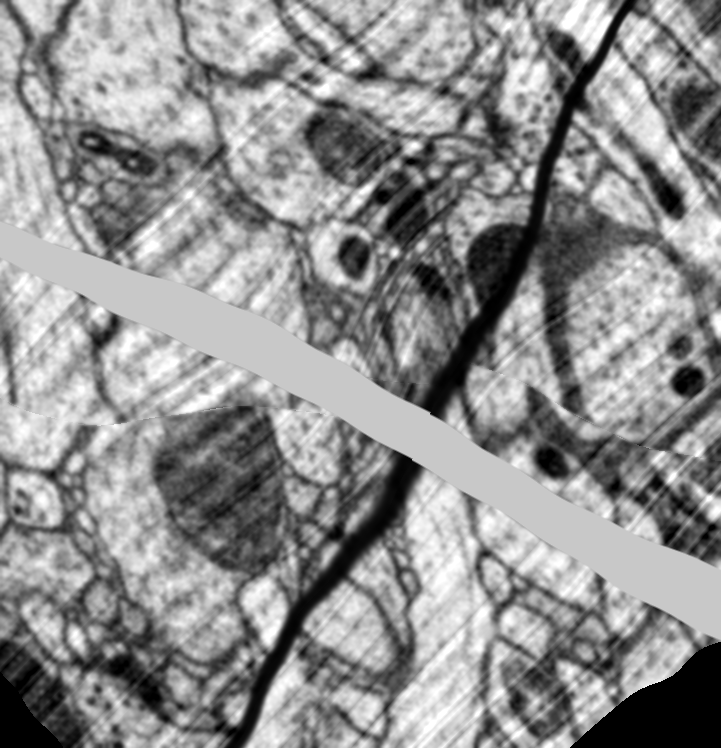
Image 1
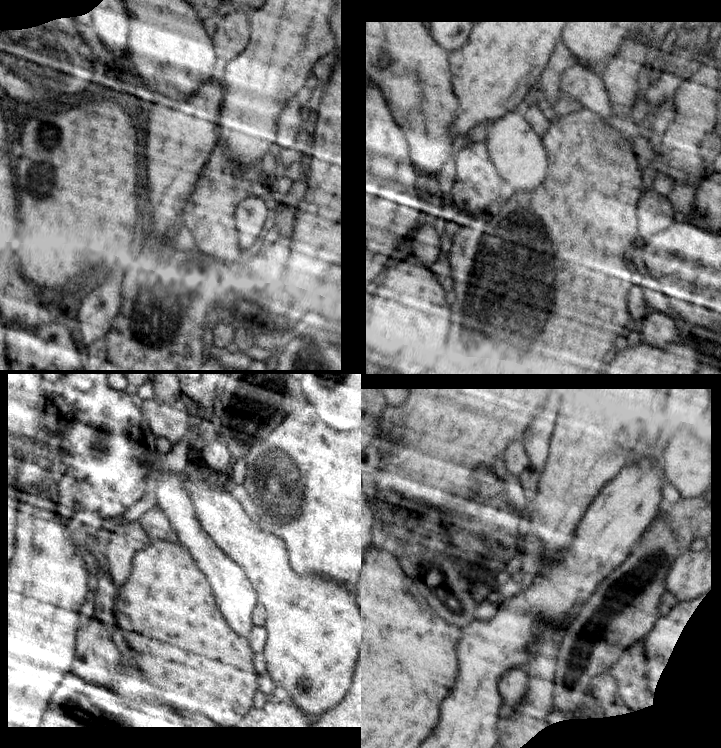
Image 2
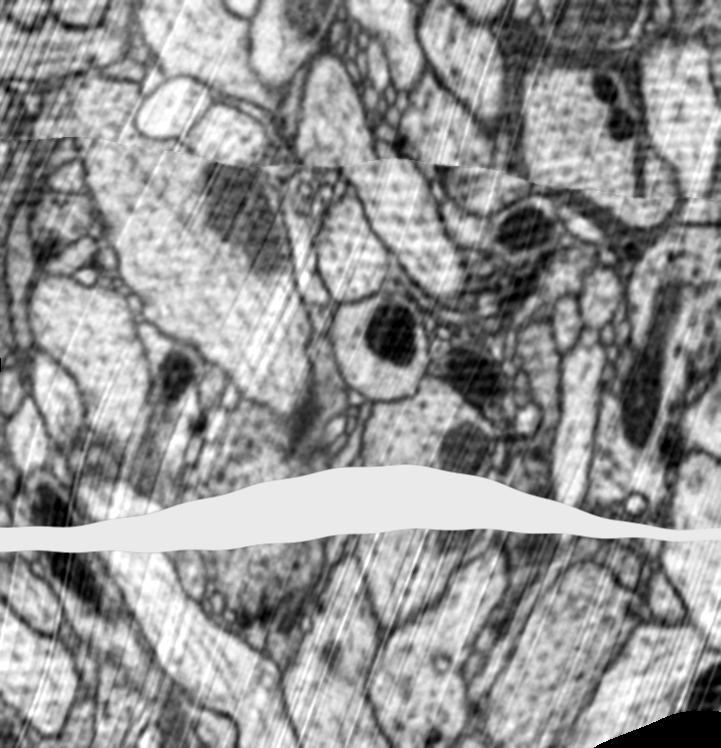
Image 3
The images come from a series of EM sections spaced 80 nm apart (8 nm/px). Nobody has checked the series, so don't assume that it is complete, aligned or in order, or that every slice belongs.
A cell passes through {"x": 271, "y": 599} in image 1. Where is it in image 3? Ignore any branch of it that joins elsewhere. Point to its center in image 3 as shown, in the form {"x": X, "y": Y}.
{"x": 171, "y": 113}

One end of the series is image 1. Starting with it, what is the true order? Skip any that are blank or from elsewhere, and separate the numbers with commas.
1, 2, 3

